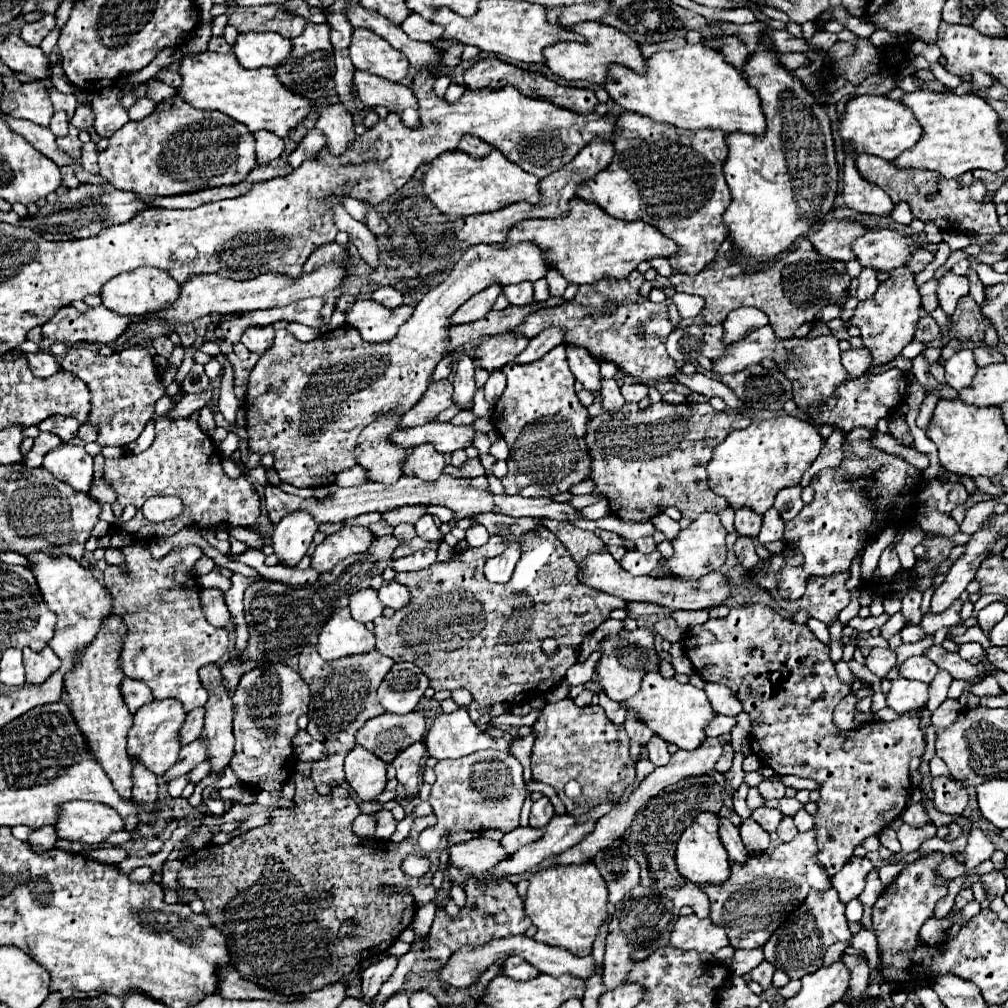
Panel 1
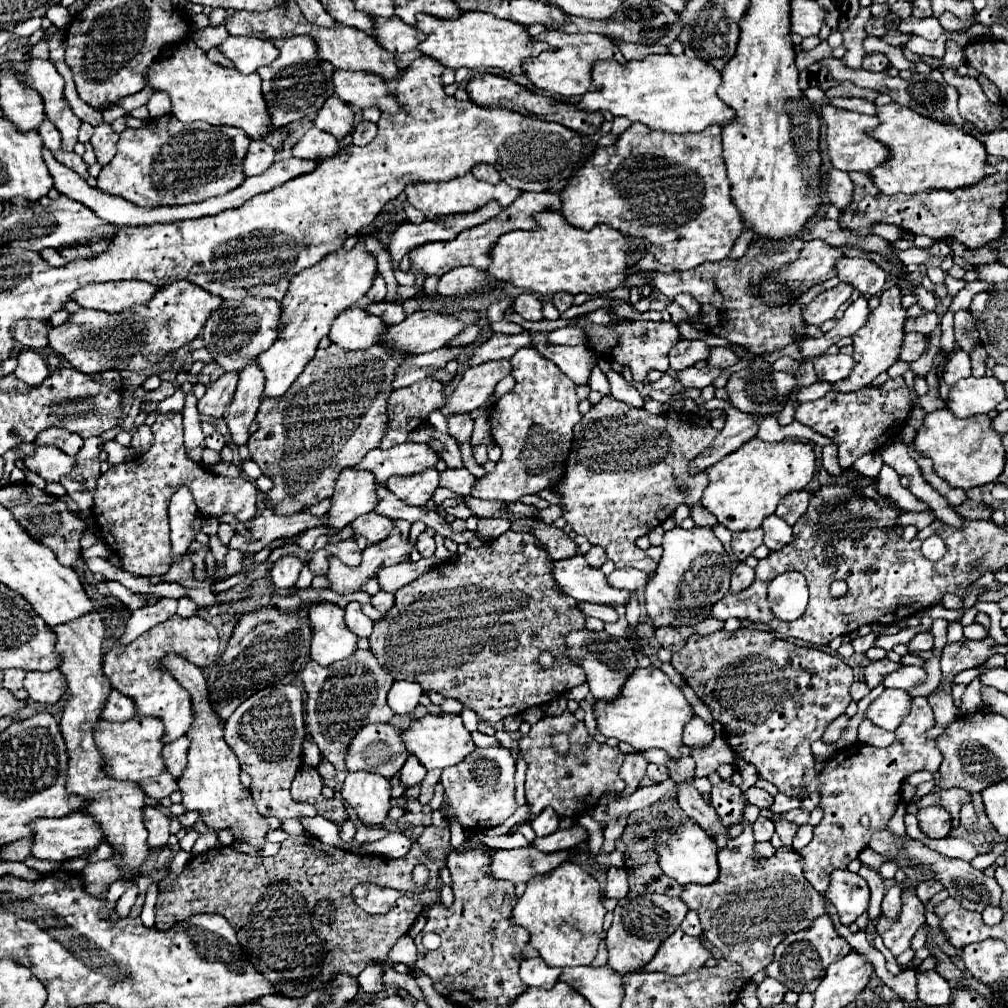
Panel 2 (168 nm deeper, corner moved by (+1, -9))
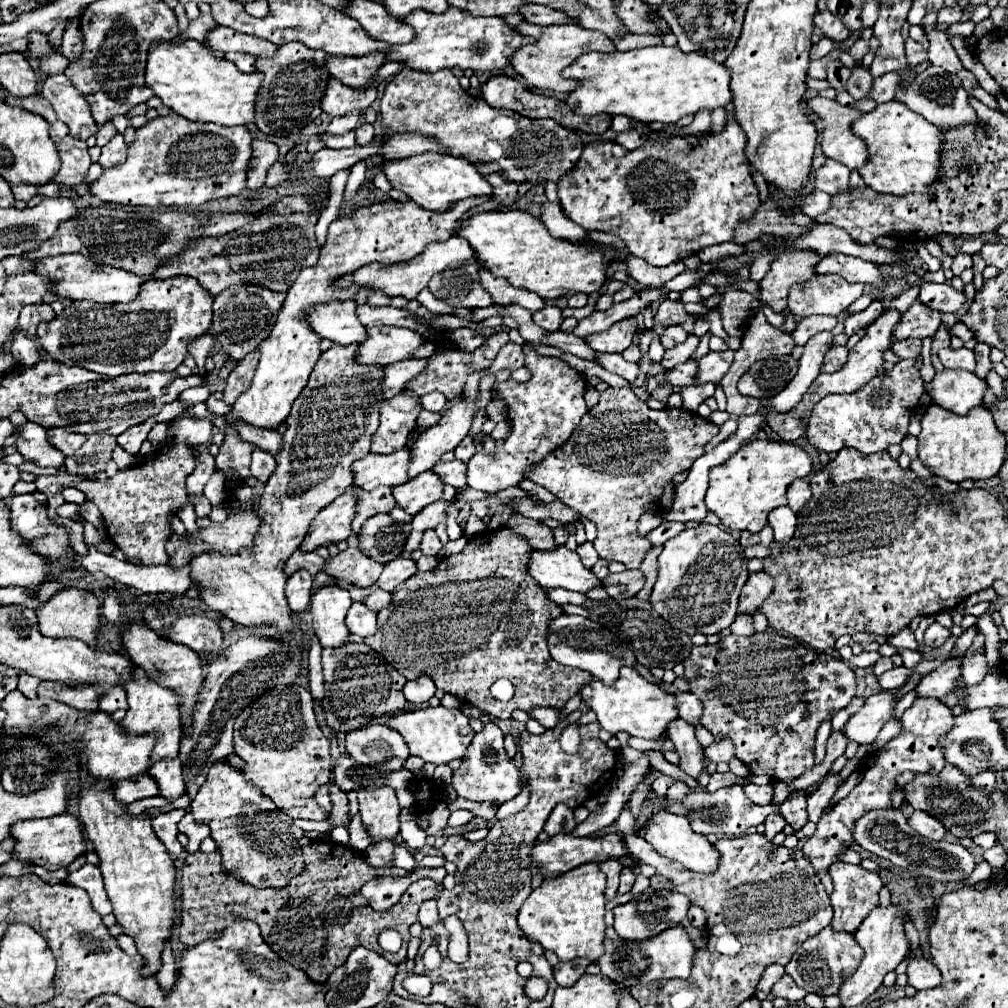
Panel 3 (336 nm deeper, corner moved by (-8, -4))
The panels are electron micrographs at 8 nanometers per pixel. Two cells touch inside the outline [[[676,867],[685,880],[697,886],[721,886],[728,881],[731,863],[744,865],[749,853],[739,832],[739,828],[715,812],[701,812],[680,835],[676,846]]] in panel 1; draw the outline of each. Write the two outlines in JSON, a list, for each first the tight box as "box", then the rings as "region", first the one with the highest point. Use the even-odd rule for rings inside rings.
[{"box":[676,812,731,886],"region":[[[701,812],[680,835],[676,846],[676,867],[685,880],[697,886],[721,886],[728,881],[731,861],[719,835],[720,817],[715,812]]]},{"box":[719,817,749,865],"region":[[[720,817],[719,824],[720,841],[727,850],[731,863],[744,865],[748,861],[749,853],[739,832],[739,828],[727,819]]]}]

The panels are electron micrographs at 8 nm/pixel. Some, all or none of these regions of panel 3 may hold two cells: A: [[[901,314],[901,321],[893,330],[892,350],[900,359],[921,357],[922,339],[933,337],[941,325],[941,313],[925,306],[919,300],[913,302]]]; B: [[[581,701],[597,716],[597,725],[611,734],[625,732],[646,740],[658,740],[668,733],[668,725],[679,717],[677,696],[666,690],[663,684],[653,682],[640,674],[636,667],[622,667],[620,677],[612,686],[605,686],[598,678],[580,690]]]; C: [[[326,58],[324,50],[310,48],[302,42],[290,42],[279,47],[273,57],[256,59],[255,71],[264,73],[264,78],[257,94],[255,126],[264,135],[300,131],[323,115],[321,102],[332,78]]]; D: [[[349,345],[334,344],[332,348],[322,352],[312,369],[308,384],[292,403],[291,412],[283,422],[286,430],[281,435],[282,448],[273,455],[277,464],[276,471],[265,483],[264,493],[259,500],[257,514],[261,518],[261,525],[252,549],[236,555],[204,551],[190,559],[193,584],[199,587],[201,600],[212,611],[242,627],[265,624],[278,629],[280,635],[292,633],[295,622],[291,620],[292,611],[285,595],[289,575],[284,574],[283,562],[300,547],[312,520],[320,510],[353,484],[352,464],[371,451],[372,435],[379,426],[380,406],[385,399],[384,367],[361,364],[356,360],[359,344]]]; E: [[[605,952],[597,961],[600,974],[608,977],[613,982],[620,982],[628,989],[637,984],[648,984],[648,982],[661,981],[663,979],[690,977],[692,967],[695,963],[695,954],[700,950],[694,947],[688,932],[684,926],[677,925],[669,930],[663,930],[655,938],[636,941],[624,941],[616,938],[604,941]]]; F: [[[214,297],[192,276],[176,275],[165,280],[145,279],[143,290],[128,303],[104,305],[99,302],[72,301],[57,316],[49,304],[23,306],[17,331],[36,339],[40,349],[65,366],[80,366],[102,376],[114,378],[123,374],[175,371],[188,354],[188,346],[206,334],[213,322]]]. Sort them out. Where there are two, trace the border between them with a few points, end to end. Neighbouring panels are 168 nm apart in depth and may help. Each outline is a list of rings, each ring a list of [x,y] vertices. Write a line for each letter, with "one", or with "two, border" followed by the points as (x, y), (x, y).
A: two, border (921, 339), (919, 337), (906, 337), (893, 341)
B: one
C: one
D: one
E: one
F: two, border (56, 317), (49, 321), (43, 321), (37, 326), (36, 338)

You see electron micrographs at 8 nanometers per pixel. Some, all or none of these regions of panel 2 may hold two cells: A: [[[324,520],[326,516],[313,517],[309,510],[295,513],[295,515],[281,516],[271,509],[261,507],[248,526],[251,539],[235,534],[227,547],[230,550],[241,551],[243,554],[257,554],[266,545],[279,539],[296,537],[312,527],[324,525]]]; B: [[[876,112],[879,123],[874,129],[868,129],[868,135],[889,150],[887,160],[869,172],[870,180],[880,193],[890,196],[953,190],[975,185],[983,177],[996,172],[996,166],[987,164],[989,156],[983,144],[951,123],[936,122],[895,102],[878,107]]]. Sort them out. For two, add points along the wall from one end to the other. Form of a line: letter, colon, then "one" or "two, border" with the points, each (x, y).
A: one
B: one

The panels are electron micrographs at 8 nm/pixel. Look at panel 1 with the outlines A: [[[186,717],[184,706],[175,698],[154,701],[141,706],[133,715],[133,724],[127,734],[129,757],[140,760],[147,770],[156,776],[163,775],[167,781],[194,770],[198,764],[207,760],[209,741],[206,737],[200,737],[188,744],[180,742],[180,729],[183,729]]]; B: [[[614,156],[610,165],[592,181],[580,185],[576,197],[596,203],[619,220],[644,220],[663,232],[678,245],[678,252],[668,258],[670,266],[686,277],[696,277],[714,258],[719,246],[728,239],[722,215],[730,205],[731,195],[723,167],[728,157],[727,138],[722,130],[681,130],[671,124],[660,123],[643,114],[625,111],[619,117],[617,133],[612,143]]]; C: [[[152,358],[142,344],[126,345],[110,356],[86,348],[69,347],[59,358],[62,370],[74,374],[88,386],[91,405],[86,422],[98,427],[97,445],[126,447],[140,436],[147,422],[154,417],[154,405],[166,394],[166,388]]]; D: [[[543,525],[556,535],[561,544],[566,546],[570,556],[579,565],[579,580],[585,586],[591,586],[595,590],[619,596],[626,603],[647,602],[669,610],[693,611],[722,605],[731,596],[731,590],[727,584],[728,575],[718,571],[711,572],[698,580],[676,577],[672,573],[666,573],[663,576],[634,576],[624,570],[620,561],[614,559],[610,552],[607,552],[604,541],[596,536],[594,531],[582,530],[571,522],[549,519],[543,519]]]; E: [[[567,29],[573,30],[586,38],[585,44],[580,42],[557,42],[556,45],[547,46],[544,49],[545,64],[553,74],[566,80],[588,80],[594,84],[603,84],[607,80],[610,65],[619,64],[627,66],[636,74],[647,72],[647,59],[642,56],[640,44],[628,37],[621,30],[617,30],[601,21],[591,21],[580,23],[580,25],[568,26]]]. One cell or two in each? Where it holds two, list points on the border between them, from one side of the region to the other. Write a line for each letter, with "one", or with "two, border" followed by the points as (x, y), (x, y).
A: two, border (183, 744), (179, 750), (178, 760), (163, 775)
B: one
C: one
D: two, border (606, 550), (591, 552), (579, 565)
E: one

